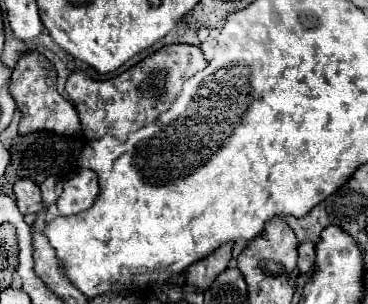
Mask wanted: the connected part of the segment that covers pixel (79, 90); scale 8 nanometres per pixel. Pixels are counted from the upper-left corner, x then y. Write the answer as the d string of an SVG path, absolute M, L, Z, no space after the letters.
M171 44L153 52L127 72L103 82L95 82L83 72L73 72L67 80L65 90L75 102L87 140L97 140L105 134L111 134L117 140L127 140L127 132L135 132L145 124L155 122L159 114L169 110L185 80L203 70L205 66L207 62L197 46Z

